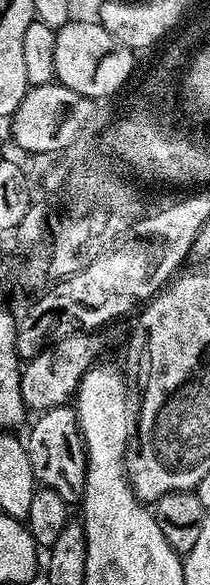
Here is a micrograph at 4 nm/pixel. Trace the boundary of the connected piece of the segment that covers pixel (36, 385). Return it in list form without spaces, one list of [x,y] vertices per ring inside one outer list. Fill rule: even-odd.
[[[100,331],[74,332],[62,340],[52,341],[28,361],[21,369],[21,393],[26,409],[33,411],[34,408],[34,413],[40,414],[48,408],[68,405],[74,399],[87,370],[102,359],[101,335]]]

